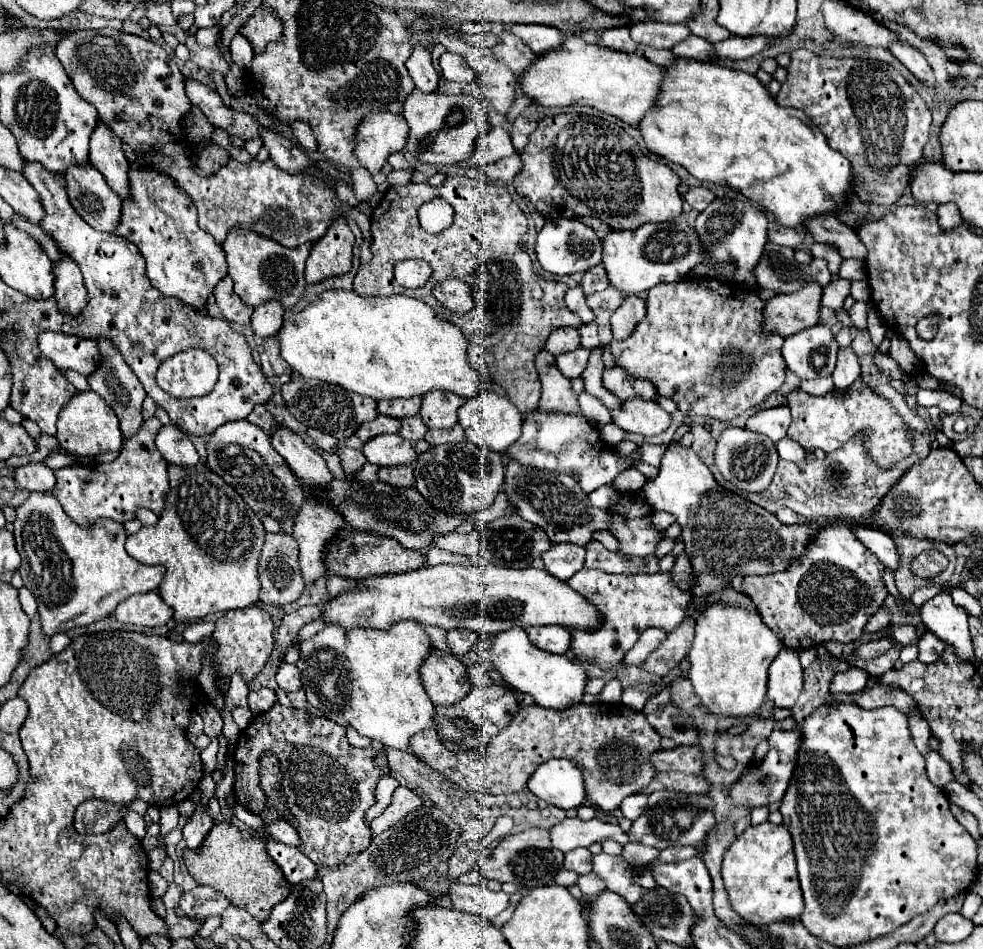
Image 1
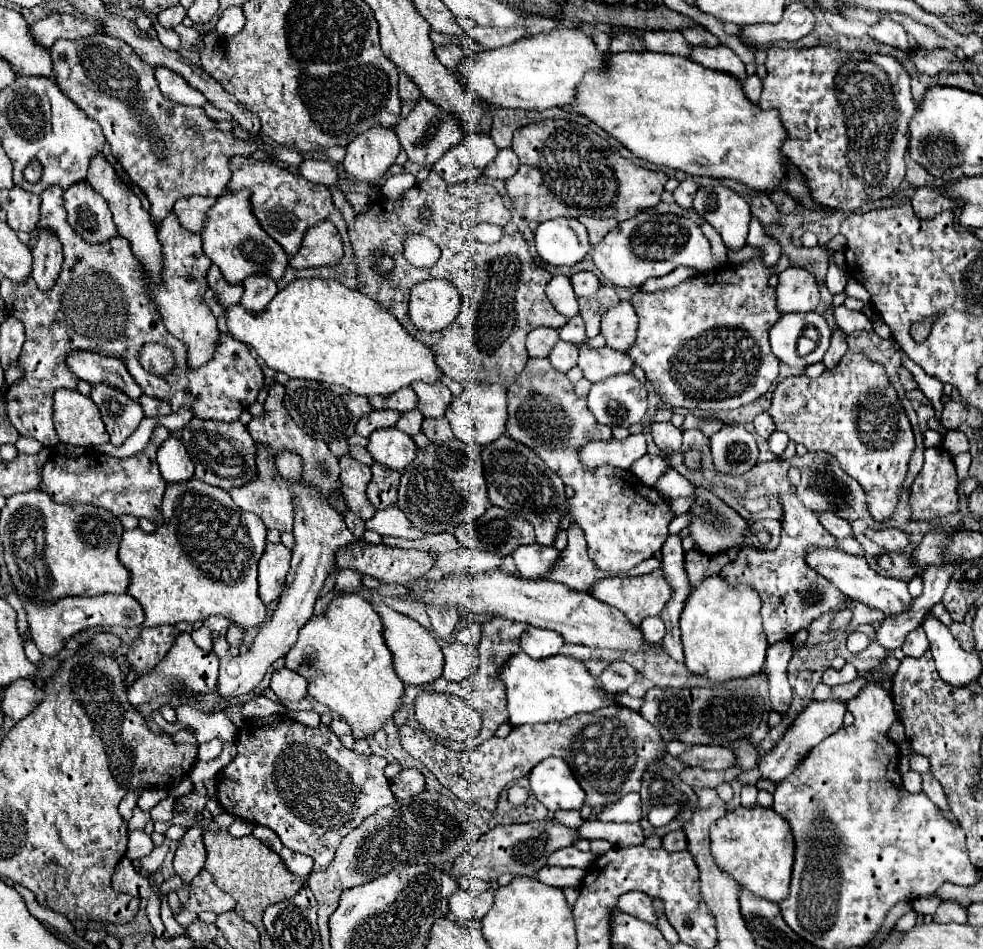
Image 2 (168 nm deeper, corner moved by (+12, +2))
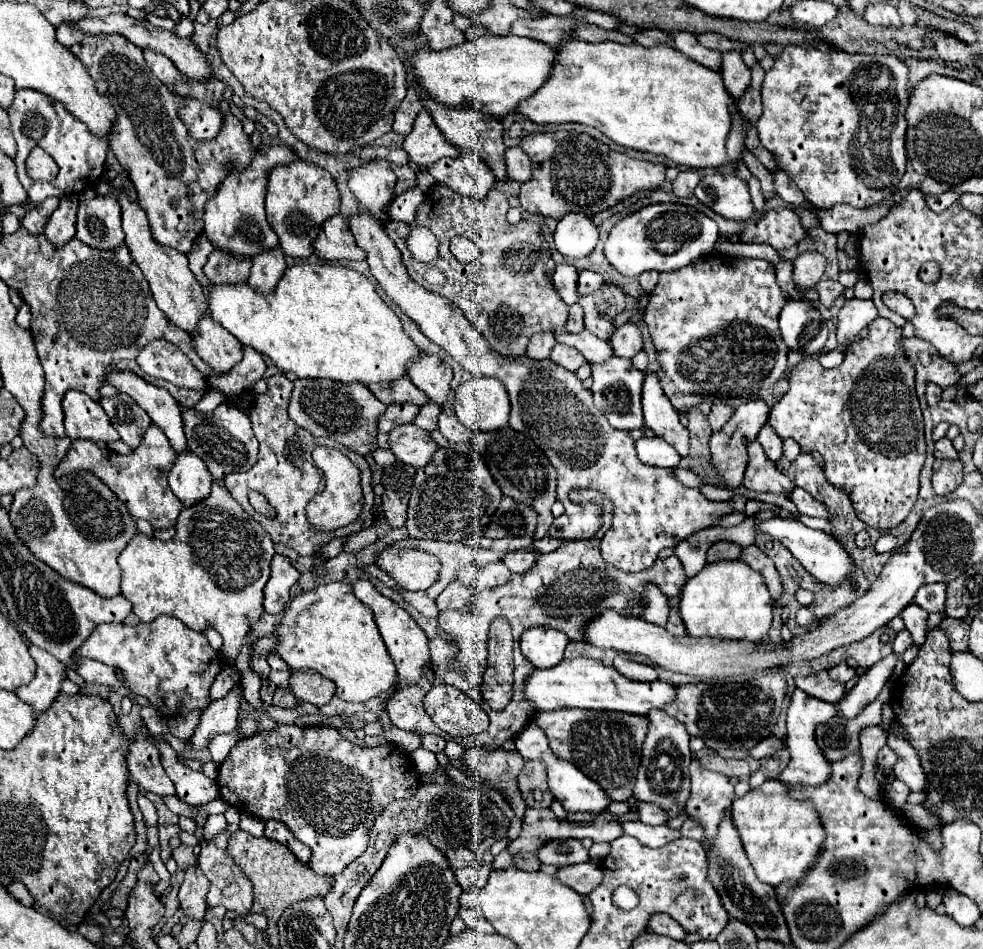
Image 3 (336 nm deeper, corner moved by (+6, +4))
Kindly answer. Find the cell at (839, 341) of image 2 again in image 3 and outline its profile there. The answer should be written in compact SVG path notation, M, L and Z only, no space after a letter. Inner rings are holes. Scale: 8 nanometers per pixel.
M846 300L838 314L838 328L836 340L842 346L848 346L856 340L856 336L874 320L878 318L878 308L872 300Z

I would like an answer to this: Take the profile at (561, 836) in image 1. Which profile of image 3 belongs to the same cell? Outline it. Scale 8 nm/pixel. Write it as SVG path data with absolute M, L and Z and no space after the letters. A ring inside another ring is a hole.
M640 820L622 822L622 830L624 830L624 834L634 836L642 844L646 844L648 848L658 848L658 846L664 846L664 844L680 838L680 832L670 830L666 824L664 826L648 826L648 824L640 822Z

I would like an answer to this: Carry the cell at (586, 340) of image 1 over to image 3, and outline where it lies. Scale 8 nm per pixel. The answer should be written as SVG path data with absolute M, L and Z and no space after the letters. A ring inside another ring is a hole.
M578 304L570 306L570 316L566 322L566 332L582 332L584 330L584 320L582 320L582 308Z

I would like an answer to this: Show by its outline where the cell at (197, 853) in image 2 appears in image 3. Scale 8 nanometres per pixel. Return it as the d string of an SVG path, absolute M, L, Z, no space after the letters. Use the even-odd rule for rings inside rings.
M186 868L184 882L180 886L178 898L182 910L190 918L204 918L206 914L206 892L208 892L208 878L200 872L200 868Z

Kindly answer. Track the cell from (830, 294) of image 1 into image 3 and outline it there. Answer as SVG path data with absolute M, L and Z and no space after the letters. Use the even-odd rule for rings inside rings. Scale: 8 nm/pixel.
M876 318L872 324L868 324L868 336L862 340L856 340L854 344L848 346L846 354L844 354L844 362L838 368L826 370L820 366L818 360L804 360L800 362L794 370L792 370L792 380L790 380L790 390L774 404L774 408L770 410L768 416L768 424L778 432L778 436L784 438L794 438L802 450L816 450L822 458L824 458L824 472L826 478L838 486L850 492L850 500L854 504L854 510L858 514L860 520L864 520L868 526L876 528L876 530L894 530L912 510L916 496L918 496L918 474L920 468L924 466L924 458L926 458L926 442L924 442L924 422L922 422L922 410L916 398L916 390L914 390L914 368L910 366L910 362L906 360L904 348L900 344L902 334L900 328L896 328L890 320L884 318Z

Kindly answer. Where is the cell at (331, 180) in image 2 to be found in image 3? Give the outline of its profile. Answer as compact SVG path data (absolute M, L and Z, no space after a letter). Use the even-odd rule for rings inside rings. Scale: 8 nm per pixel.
M262 146L258 156L252 160L250 168L244 172L230 174L218 188L218 194L208 200L204 212L204 234L212 242L214 248L230 252L238 260L258 256L260 252L268 252L278 248L278 236L270 228L264 210L264 196L268 184L268 170L278 164L292 164L298 160L298 154L288 146Z

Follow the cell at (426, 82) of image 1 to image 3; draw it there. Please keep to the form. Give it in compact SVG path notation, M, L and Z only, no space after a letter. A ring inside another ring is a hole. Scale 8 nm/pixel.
M408 86L406 98L402 100L400 108L394 114L392 130L398 132L398 134L408 134L412 130L412 124L414 124L420 110L422 110L422 102L420 102L420 96L418 96L418 90L414 86Z

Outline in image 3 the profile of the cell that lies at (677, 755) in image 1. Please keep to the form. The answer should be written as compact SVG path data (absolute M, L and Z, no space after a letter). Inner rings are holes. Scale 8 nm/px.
M768 736L766 740L758 742L758 744L752 748L752 758L760 760L760 758L764 758L764 756L772 756L772 754L774 754L778 748L782 748L782 746L784 746L784 742L782 742L780 738Z

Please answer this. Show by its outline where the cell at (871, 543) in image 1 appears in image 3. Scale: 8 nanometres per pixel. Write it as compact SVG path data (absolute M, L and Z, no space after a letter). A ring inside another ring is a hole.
M794 488L794 490L792 490L790 500L794 502L796 510L798 510L800 514L804 514L804 516L816 516L816 518L832 520L832 516L830 516L828 508L826 508L822 502L814 500L814 498L812 498L806 490L802 490L802 488Z

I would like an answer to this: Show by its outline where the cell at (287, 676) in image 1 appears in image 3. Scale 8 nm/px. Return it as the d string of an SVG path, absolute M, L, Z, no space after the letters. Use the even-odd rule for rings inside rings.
M294 670L290 676L288 688L296 700L308 702L314 706L328 704L330 698L334 696L334 684L328 678L320 676L318 672L310 672L310 670L306 670L306 672Z

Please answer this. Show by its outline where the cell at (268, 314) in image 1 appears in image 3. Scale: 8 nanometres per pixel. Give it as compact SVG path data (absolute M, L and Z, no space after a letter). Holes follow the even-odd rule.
M274 248L272 252L262 252L260 256L252 258L252 272L248 284L258 294L272 294L286 270L284 252Z

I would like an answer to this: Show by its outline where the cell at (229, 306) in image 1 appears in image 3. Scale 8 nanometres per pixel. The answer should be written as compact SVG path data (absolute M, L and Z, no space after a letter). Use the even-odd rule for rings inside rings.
M214 250L208 256L208 262L204 264L204 274L214 284L244 284L250 276L250 264L252 260L236 260L228 258L226 252Z

